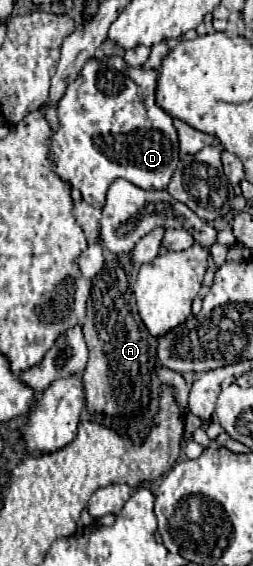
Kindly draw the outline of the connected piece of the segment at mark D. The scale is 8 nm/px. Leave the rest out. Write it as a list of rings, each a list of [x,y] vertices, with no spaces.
[[[115,56],[109,60],[89,60],[77,80],[69,84],[65,96],[57,104],[59,130],[51,138],[51,160],[57,164],[57,174],[79,188],[83,200],[95,208],[103,208],[105,194],[115,178],[123,178],[139,188],[165,190],[173,178],[179,162],[177,130],[167,112],[155,104],[155,80],[157,72],[145,72],[143,68],[131,68],[123,58]]]

